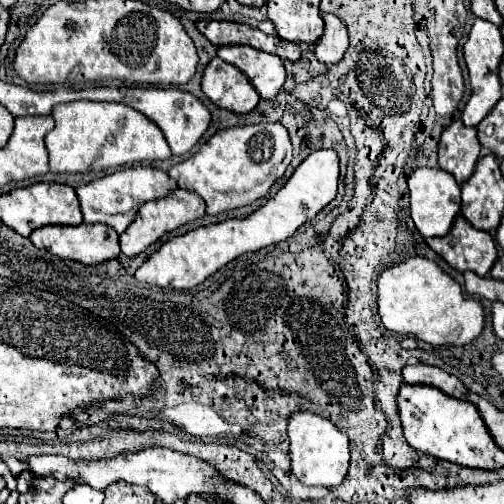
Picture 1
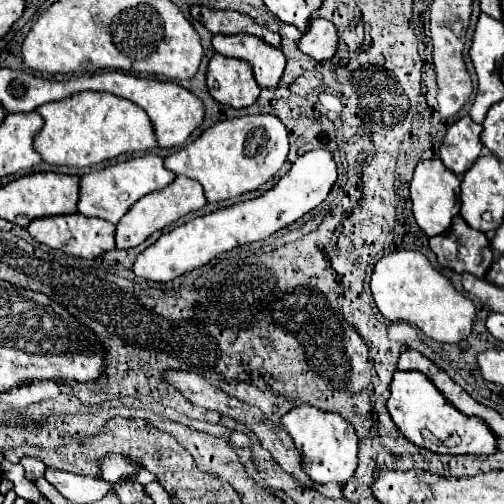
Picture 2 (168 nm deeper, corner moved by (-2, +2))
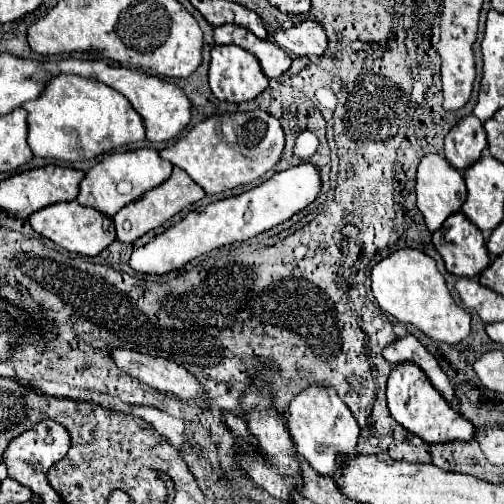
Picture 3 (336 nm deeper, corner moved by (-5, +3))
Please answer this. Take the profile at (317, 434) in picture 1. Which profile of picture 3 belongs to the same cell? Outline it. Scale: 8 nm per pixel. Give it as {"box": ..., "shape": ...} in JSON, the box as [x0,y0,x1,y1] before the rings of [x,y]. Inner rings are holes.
{"box":[286,383,358,477],"shape":[[[314,383],[308,389],[304,389],[300,395],[296,395],[286,411],[288,431],[292,431],[294,445],[298,455],[302,455],[312,469],[316,469],[322,475],[336,477],[336,455],[340,453],[356,453],[358,443],[358,423],[352,417],[352,411],[348,405],[336,395],[334,387]]]}

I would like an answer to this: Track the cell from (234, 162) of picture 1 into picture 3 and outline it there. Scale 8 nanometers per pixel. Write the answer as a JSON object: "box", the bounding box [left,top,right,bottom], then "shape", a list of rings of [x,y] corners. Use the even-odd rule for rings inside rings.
{"box":[160,111,284,195],"shape":[[[268,111],[224,113],[212,115],[196,123],[184,137],[160,151],[160,157],[184,169],[206,195],[216,195],[238,185],[248,185],[266,175],[280,159],[284,149],[284,133],[280,121]]]}

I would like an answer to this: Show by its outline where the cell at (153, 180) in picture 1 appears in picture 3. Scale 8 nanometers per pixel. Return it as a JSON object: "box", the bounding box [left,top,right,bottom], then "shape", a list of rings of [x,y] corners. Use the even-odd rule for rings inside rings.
{"box":[76,147,174,217],"shape":[[[142,147],[136,151],[126,151],[126,153],[112,153],[112,155],[104,157],[102,161],[98,161],[86,173],[86,177],[80,183],[80,191],[78,191],[76,201],[80,205],[86,205],[86,207],[106,213],[108,217],[114,217],[130,201],[138,199],[146,191],[164,183],[170,177],[172,169],[174,169],[174,165],[170,161],[164,161],[158,155],[158,151],[152,147]]]}

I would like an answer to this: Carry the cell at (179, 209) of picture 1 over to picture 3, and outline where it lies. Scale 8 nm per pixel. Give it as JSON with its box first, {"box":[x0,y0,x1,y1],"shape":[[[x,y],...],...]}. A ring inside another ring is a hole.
{"box":[112,167,204,243],"shape":[[[174,167],[172,175],[158,187],[154,187],[152,191],[146,191],[140,199],[128,203],[124,209],[120,209],[112,219],[114,219],[114,227],[116,227],[116,235],[120,241],[124,243],[134,243],[138,237],[142,237],[144,233],[160,227],[162,223],[166,223],[172,215],[176,215],[178,211],[182,211],[186,205],[192,205],[196,201],[200,201],[204,197],[204,189],[200,185],[196,185],[188,173],[184,173],[180,167]]]}

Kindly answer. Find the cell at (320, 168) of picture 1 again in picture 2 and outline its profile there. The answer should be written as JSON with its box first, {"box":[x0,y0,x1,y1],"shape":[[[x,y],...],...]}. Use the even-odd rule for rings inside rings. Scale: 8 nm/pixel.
{"box":[133,150,337,282],"shape":[[[311,150],[297,158],[293,168],[263,196],[193,218],[183,226],[177,226],[171,232],[161,234],[161,238],[155,244],[145,248],[137,256],[133,272],[139,278],[151,282],[169,282],[185,272],[205,266],[223,252],[229,252],[249,242],[265,240],[267,236],[275,234],[281,228],[287,228],[289,224],[311,212],[315,206],[319,206],[329,196],[335,180],[337,164],[333,160],[333,154],[329,150]]]}

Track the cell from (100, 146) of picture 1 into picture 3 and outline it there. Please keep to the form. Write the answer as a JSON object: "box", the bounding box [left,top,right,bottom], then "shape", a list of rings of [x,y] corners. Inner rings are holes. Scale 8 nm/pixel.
{"box":[22,73,144,161],"shape":[[[60,73],[48,81],[42,95],[22,105],[28,111],[28,145],[36,157],[60,161],[84,161],[108,153],[120,145],[144,139],[144,125],[116,89],[98,81]]]}

